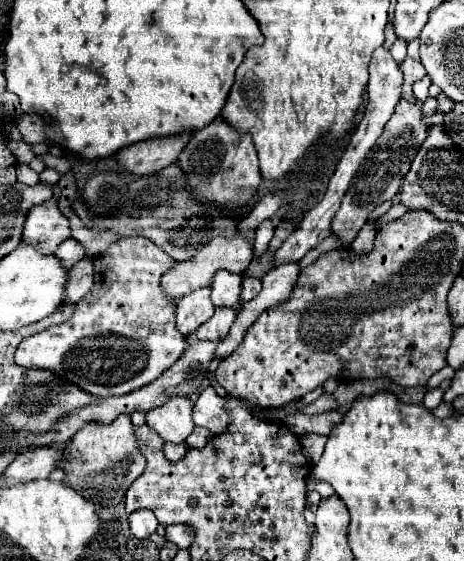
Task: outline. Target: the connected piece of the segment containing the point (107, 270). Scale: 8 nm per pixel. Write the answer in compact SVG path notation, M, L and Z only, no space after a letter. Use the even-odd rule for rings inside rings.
M126 237L112 243L102 255L94 257L94 287L76 303L72 317L56 327L24 339L16 353L16 365L28 369L46 369L72 385L80 385L86 393L96 397L126 395L134 389L158 379L186 349L186 337L174 325L174 303L164 297L158 279L176 265L162 247L152 245L146 237Z

